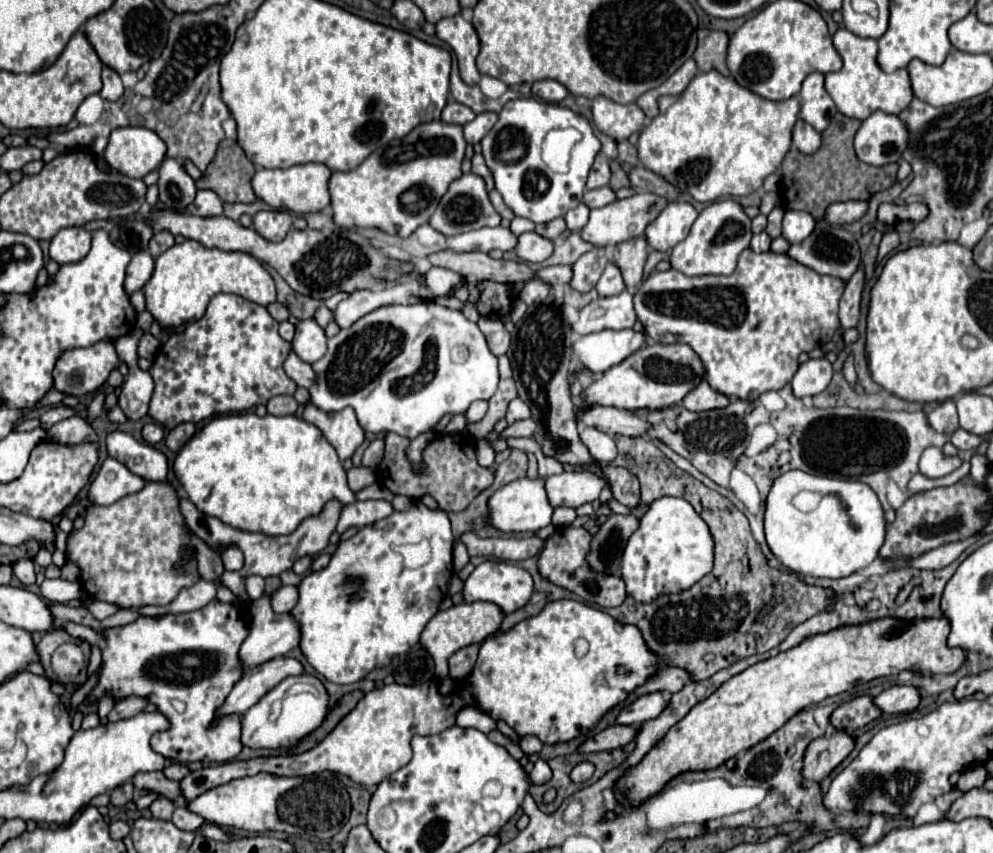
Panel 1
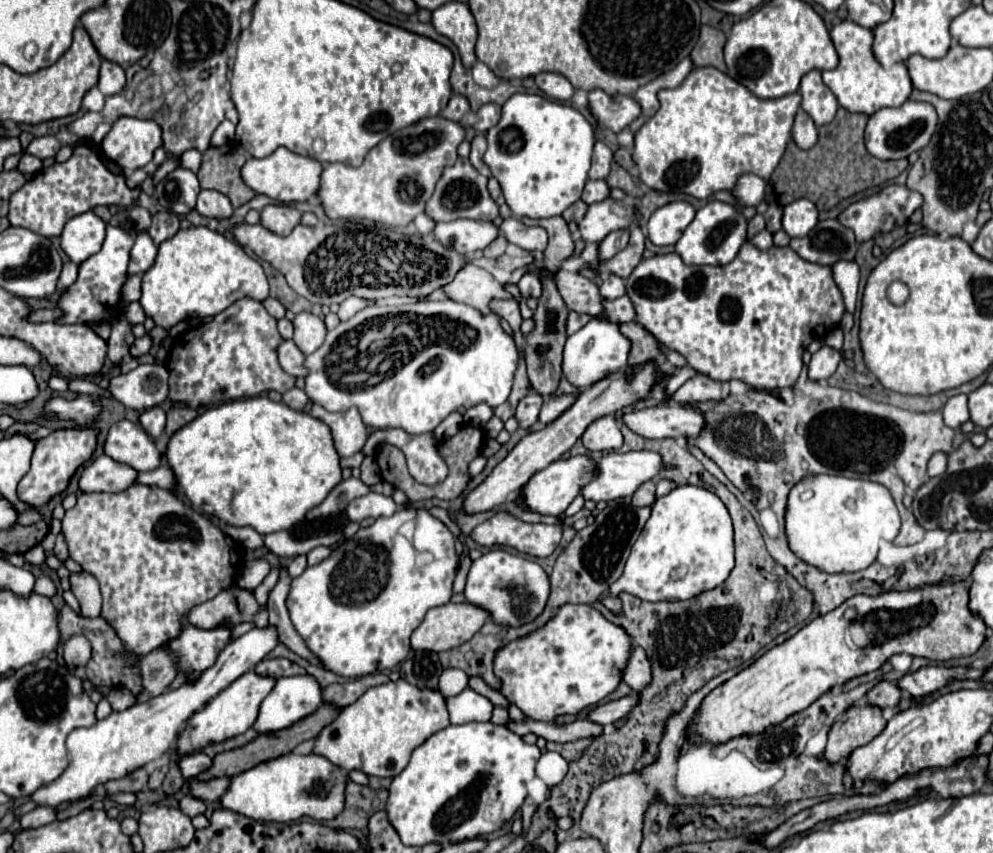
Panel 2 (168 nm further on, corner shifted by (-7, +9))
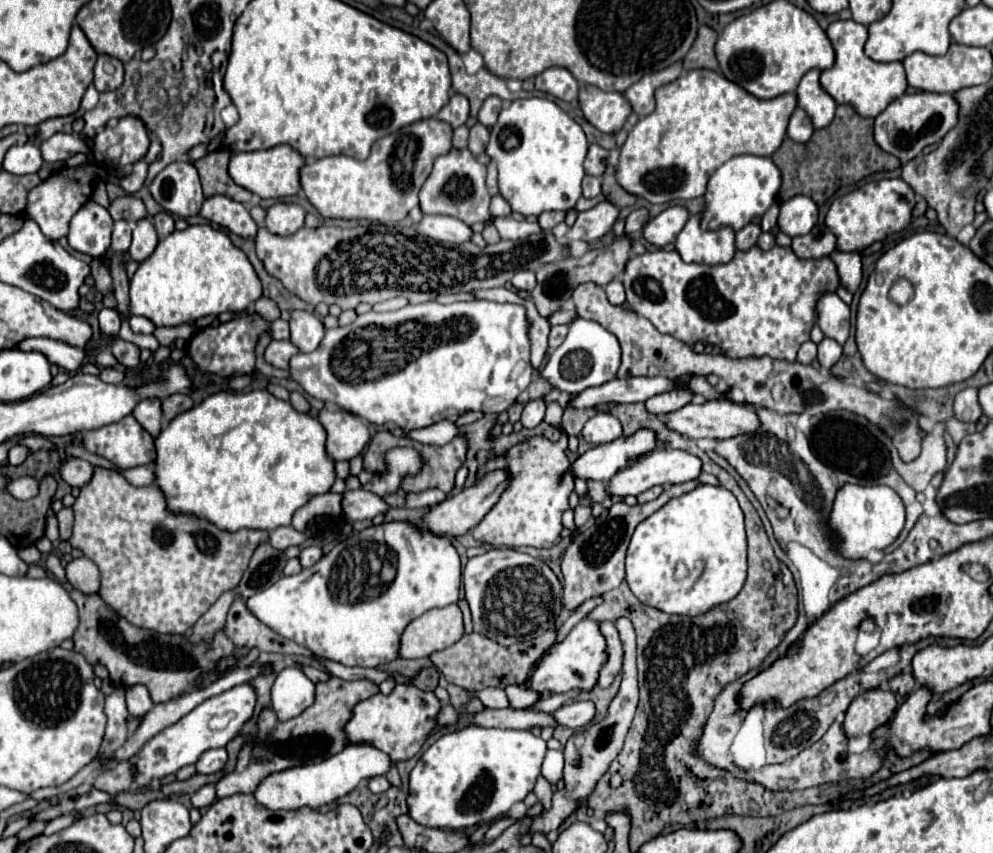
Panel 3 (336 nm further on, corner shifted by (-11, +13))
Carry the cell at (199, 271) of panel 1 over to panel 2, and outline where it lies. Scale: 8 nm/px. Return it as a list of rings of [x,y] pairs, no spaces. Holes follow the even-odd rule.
[[[189,227],[189,229],[181,229],[175,237],[159,245],[155,265],[143,275],[143,295],[139,303],[145,315],[153,317],[155,325],[169,331],[171,327],[175,327],[179,321],[187,317],[213,317],[245,295],[257,301],[263,301],[265,297],[269,297],[269,283],[267,283],[261,263],[249,257],[241,249],[241,245],[227,239],[225,235],[211,231],[207,227]]]

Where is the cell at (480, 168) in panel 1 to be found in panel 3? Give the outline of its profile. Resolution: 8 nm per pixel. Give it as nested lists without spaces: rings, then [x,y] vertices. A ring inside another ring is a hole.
[[[479,121],[469,129],[469,151],[473,153],[473,157],[481,163],[489,163],[489,157],[485,155],[485,147],[489,143],[489,129],[485,125],[481,125]]]

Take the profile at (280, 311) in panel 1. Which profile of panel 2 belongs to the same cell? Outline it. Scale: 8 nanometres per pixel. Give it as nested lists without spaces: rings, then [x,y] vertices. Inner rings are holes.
[[[267,297],[267,299],[263,301],[263,305],[265,305],[265,309],[267,309],[275,319],[285,317],[285,307],[281,305],[281,301],[277,301],[277,299],[273,299],[273,297]]]

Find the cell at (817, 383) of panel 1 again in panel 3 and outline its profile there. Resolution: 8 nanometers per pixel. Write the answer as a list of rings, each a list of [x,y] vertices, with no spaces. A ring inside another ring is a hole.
[[[825,337],[825,339],[819,343],[819,355],[817,355],[821,367],[823,367],[823,369],[831,369],[831,367],[837,363],[839,357],[841,357],[841,345],[839,345],[837,341]]]

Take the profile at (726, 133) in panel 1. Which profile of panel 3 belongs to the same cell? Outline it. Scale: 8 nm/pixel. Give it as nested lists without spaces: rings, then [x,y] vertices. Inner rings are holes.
[[[693,69],[681,73],[679,79],[655,89],[655,111],[639,119],[637,125],[629,131],[619,153],[617,183],[627,193],[643,197],[649,203],[669,203],[675,199],[701,197],[711,173],[727,159],[741,153],[771,157],[785,139],[785,129],[795,107],[797,97],[793,93],[763,101],[749,95],[745,89],[731,83],[721,73],[709,69]]]

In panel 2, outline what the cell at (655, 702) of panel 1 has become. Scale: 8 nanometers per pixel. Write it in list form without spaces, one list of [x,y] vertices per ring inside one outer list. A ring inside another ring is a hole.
[[[631,693],[631,695],[621,697],[617,701],[609,701],[605,705],[595,707],[589,713],[589,719],[595,723],[601,723],[601,725],[617,723],[619,719],[625,719],[633,711],[633,705],[637,705],[637,693]]]

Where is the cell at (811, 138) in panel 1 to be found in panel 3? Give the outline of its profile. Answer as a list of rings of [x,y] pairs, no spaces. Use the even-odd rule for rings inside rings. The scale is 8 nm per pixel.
[[[797,107],[789,119],[789,125],[787,125],[787,135],[793,139],[793,141],[799,141],[799,143],[807,143],[813,135],[813,125],[807,117],[807,113]]]

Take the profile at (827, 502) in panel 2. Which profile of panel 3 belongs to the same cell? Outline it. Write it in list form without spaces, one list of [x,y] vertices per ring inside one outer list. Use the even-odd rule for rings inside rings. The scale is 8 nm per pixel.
[[[845,485],[837,491],[829,527],[841,535],[839,551],[847,559],[865,559],[873,549],[889,547],[905,525],[901,497],[887,485]]]

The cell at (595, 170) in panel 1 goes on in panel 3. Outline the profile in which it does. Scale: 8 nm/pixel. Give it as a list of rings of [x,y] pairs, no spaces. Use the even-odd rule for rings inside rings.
[[[589,145],[589,153],[585,159],[585,173],[601,177],[601,173],[605,171],[605,165],[607,165],[607,149],[599,145]]]

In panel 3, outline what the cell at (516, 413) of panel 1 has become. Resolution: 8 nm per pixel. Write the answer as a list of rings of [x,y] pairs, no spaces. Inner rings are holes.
[[[533,399],[525,405],[523,415],[521,415],[521,423],[523,423],[523,427],[533,429],[543,421],[543,417],[545,417],[545,401],[543,399]]]

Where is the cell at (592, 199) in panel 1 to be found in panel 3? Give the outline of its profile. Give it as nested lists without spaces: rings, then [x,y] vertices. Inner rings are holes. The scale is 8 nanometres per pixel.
[[[593,175],[583,177],[583,197],[597,197],[601,193],[601,179]]]

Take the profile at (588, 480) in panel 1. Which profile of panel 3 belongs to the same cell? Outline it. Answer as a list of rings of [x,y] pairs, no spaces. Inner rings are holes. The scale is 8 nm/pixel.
[[[655,449],[647,455],[643,455],[641,459],[629,463],[627,469],[621,469],[611,481],[609,481],[609,493],[611,495],[619,495],[619,497],[627,497],[627,495],[639,495],[647,489],[651,489],[653,485],[675,485],[675,483],[687,483],[697,479],[701,473],[701,459],[681,451],[681,449]]]

